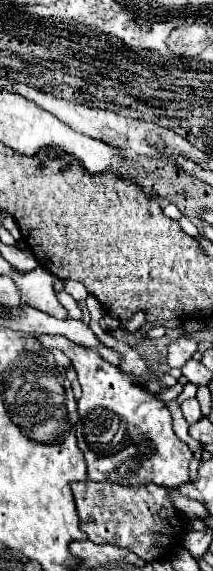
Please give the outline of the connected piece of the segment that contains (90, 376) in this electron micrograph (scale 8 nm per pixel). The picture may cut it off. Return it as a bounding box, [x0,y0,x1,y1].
[36,336,192,488]

